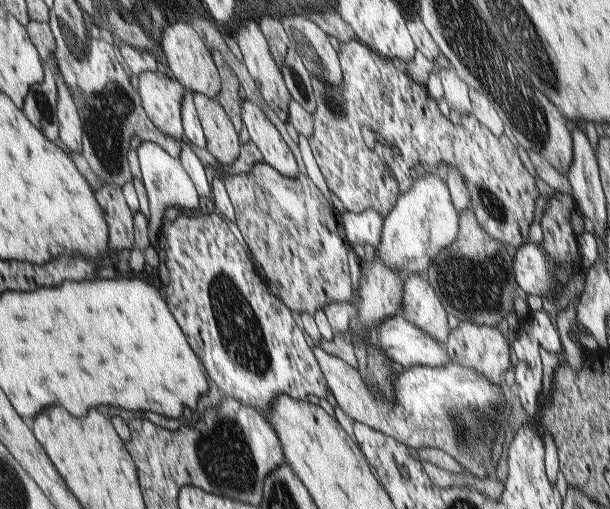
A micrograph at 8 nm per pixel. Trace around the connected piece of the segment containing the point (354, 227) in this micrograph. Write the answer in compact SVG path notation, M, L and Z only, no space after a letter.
M364 210L362 214L345 212L340 217L340 222L345 224L346 232L350 239L350 246L365 246L369 244L375 249L381 241L383 218L376 210Z

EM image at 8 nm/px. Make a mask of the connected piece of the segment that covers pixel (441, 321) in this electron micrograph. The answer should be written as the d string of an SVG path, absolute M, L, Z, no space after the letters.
M409 274L404 281L401 308L404 320L432 336L434 342L446 344L451 331L446 310L440 304L426 275Z

